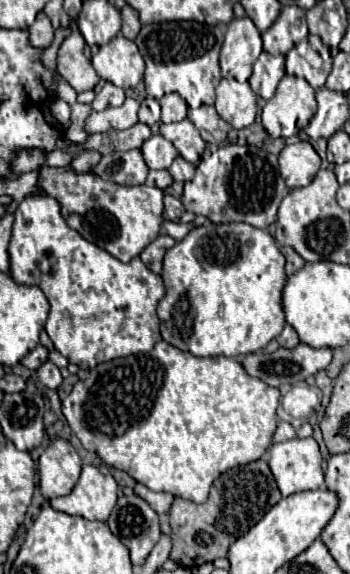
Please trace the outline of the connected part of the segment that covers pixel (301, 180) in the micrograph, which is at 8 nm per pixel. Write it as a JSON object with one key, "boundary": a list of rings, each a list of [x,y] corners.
{"boundary":[[[283,135],[283,137],[278,138],[285,140],[285,149],[279,155],[279,167],[281,167],[281,177],[285,179],[287,187],[295,189],[295,187],[309,185],[313,181],[313,175],[317,175],[319,165],[321,165],[317,151],[311,147],[309,141],[302,141],[298,135]]]}

